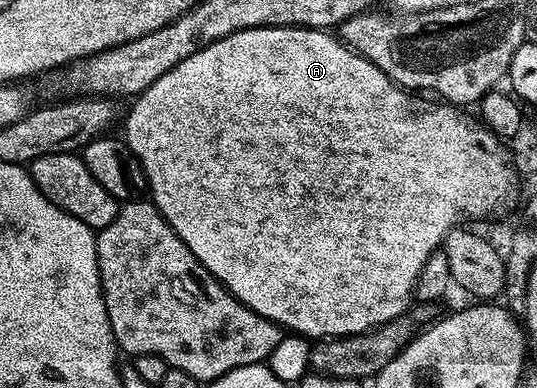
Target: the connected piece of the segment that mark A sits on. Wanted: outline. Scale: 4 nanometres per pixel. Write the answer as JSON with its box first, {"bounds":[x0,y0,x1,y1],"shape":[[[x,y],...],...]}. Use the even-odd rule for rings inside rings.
{"bounds":[124,25,520,339],"shape":[[[274,25],[273,27],[260,27],[259,29],[245,29],[236,31],[227,37],[221,37],[219,41],[213,41],[211,45],[203,45],[195,51],[188,59],[184,59],[172,71],[160,75],[152,87],[148,87],[144,92],[133,98],[130,114],[126,117],[126,134],[124,140],[126,145],[136,155],[136,159],[142,165],[142,170],[146,176],[146,187],[149,200],[153,201],[161,213],[162,218],[184,239],[188,251],[200,259],[200,263],[215,277],[224,288],[244,307],[248,307],[264,319],[272,323],[285,327],[291,334],[298,334],[307,339],[329,339],[332,337],[351,337],[357,333],[366,333],[370,329],[375,329],[378,325],[388,323],[392,319],[402,316],[411,308],[414,297],[414,284],[420,275],[420,267],[424,267],[424,262],[428,255],[439,252],[442,240],[448,236],[451,229],[457,229],[463,223],[473,223],[475,221],[485,221],[499,216],[503,206],[511,202],[511,197],[520,197],[520,191],[514,187],[514,176],[510,170],[510,161],[507,160],[506,153],[499,148],[498,142],[501,140],[486,125],[483,125],[477,116],[469,117],[465,108],[449,103],[439,103],[437,100],[425,101],[425,96],[415,95],[398,85],[376,63],[368,63],[354,49],[343,45],[341,40],[333,32],[324,29],[300,29],[297,25]]]}

